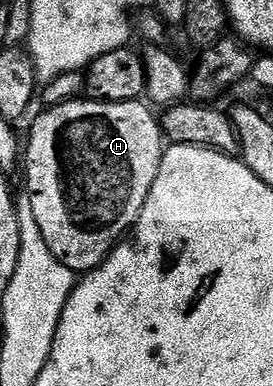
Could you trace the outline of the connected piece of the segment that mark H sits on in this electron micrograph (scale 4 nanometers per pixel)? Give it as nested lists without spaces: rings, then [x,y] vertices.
[[[81,101],[59,103],[38,116],[23,150],[23,170],[25,166],[31,212],[35,212],[47,248],[67,268],[84,276],[102,266],[113,247],[137,225],[139,212],[151,188],[157,184],[157,173],[163,168],[163,135],[158,115],[153,115],[154,111],[144,101]]]

